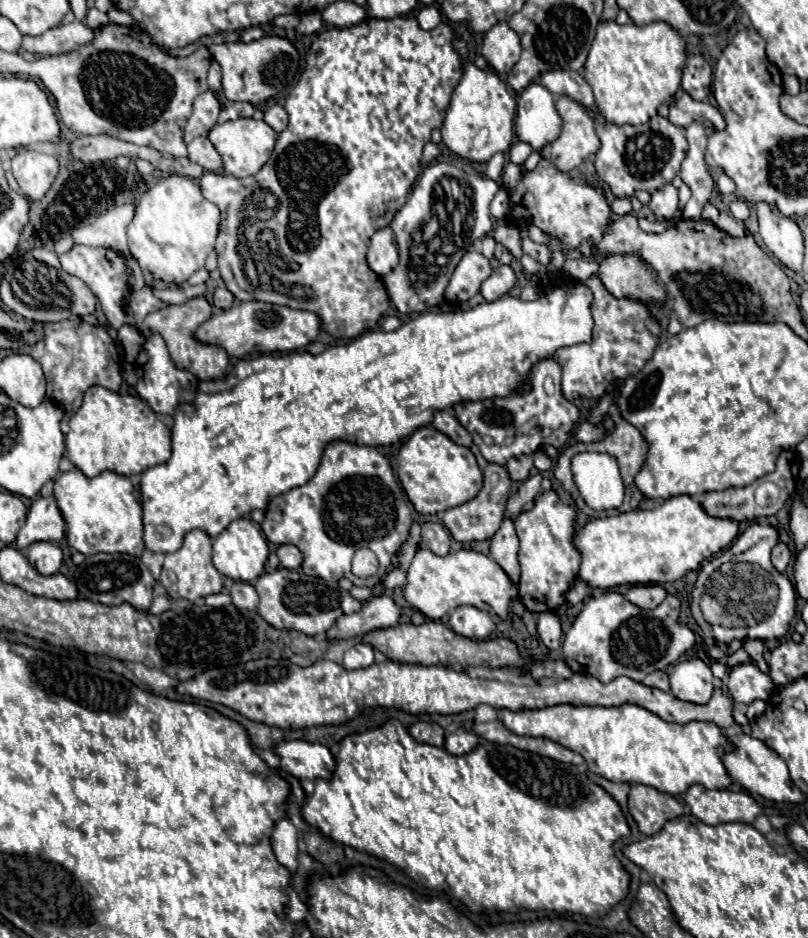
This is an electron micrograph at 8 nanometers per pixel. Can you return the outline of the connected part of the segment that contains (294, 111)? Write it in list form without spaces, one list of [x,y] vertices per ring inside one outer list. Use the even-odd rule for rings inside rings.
[[[368,17],[366,21],[352,25],[352,27],[332,27],[322,31],[316,41],[312,43],[310,51],[306,53],[306,67],[304,73],[300,75],[298,85],[292,89],[290,97],[286,99],[286,111],[288,111],[288,127],[278,135],[276,147],[272,151],[272,157],[266,161],[266,165],[248,179],[238,179],[228,173],[204,173],[198,181],[202,195],[216,203],[220,213],[222,213],[222,223],[220,223],[220,233],[216,241],[216,253],[218,253],[218,271],[222,275],[222,281],[226,283],[228,291],[240,299],[240,291],[248,295],[248,299],[254,301],[268,301],[274,305],[286,305],[290,309],[300,309],[300,311],[312,311],[318,315],[322,331],[336,339],[354,339],[364,331],[378,329],[378,323],[384,315],[384,311],[390,307],[390,299],[386,295],[382,279],[368,269],[366,263],[366,251],[370,237],[382,229],[388,227],[398,209],[404,205],[406,195],[410,193],[418,173],[420,173],[420,157],[424,145],[430,141],[432,129],[440,127],[444,121],[444,113],[448,109],[450,93],[458,85],[462,77],[462,65],[460,65],[460,55],[452,49],[452,39],[454,33],[450,25],[440,23],[432,31],[420,29],[418,21],[412,17],[394,17],[394,19],[376,19]],[[252,267],[262,267],[268,275],[278,279],[282,285],[254,285],[254,269]]]

